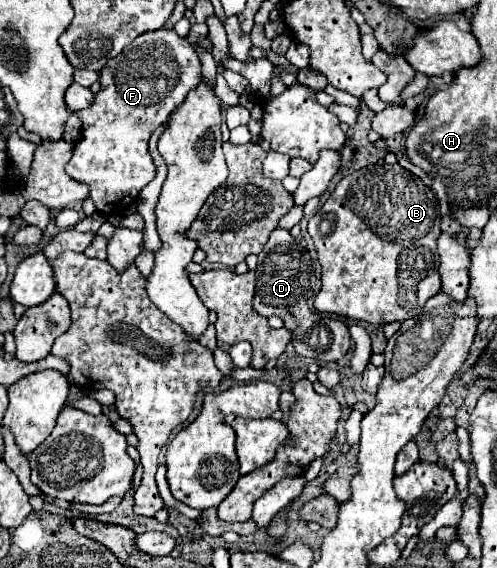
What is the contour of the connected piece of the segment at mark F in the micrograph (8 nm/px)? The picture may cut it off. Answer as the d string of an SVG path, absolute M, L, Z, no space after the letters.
M175 31L143 33L127 49L99 71L101 89L83 111L72 112L83 123L81 139L65 171L75 181L89 185L91 201L103 215L121 215L135 203L139 191L155 177L155 165L147 149L151 133L175 111L195 85L201 63L187 39Z

